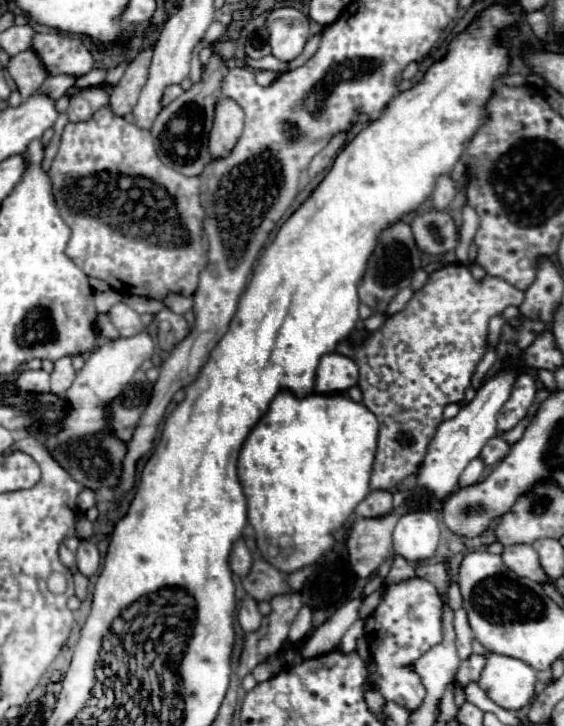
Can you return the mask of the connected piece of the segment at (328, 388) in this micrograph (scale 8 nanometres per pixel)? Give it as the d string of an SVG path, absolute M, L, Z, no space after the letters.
M329 352L321 358L317 370L317 392L337 392L355 386L359 380L359 366L355 360L341 356L337 352Z

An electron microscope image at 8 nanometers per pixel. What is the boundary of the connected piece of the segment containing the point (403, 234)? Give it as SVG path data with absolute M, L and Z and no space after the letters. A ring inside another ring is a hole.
M397 220L395 224L387 226L377 240L377 246L369 258L367 270L363 274L363 280L359 282L359 298L365 302L373 312L385 312L391 298L405 286L411 284L411 278L415 270L421 268L421 250L413 238L411 226L405 220ZM395 276L395 286L393 286Z

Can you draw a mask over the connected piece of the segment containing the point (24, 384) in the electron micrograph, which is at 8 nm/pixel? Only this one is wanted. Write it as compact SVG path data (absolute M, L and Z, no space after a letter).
M23 370L17 386L25 392L49 392L49 374L45 370Z

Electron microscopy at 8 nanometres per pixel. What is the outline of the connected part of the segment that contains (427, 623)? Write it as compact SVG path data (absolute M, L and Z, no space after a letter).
M411 578L385 586L383 600L365 620L365 638L377 664L377 684L385 700L393 700L409 710L421 706L425 698L425 686L419 674L413 670L413 664L425 652L429 652L431 646L441 642L441 614L441 596L429 580Z

